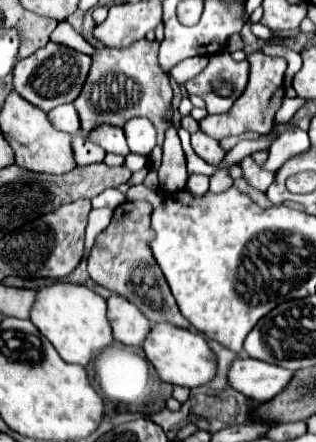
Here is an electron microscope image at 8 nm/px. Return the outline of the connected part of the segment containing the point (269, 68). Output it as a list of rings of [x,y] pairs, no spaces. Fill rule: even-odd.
[[[259,53],[249,55],[249,65],[251,65],[251,73],[249,73],[249,83],[247,89],[243,93],[243,97],[239,97],[239,101],[235,101],[235,105],[223,113],[223,115],[207,115],[205,119],[199,121],[199,127],[213,139],[221,141],[229,135],[241,135],[245,131],[255,131],[255,133],[269,133],[271,125],[275,123],[275,113],[279,111],[281,103],[283,103],[283,75],[287,69],[287,63],[283,57],[269,57]]]

